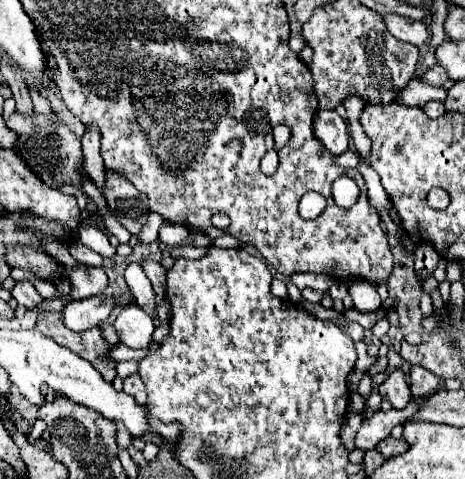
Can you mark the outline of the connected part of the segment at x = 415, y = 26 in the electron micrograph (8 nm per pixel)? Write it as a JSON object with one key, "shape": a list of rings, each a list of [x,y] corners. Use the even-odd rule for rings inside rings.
{"shape":[[[388,13],[388,15],[380,15],[380,17],[386,23],[388,31],[400,41],[408,41],[416,47],[422,47],[430,37],[428,27],[422,21],[408,19],[408,17],[402,17],[402,15],[396,15],[396,13]]]}

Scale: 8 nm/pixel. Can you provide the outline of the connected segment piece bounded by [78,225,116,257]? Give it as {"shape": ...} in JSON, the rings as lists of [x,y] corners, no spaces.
{"shape":[[[82,225],[82,227],[78,229],[78,241],[80,241],[82,245],[90,247],[92,251],[100,253],[102,257],[110,257],[112,253],[116,253],[116,249],[110,245],[108,237],[106,237],[100,229],[96,229],[96,227],[92,227],[92,225]]]}

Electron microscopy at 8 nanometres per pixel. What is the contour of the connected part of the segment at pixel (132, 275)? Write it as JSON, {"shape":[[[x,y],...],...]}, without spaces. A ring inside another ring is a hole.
{"shape":[[[128,263],[124,277],[126,277],[128,287],[132,289],[136,303],[152,315],[154,313],[154,291],[152,291],[150,279],[144,275],[140,263]]]}

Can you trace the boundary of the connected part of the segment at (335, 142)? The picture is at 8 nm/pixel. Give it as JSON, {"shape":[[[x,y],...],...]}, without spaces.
{"shape":[[[318,111],[316,113],[314,135],[334,155],[342,155],[348,151],[348,143],[350,143],[348,127],[346,127],[346,121],[336,111]]]}

